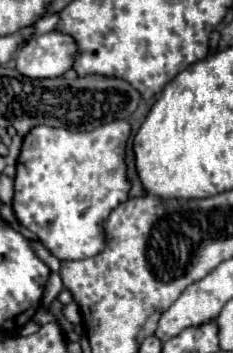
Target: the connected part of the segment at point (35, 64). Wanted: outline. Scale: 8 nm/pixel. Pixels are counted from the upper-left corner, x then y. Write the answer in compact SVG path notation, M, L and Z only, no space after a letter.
M48 32L32 38L18 54L16 68L28 78L56 78L76 62L76 40L64 32Z

